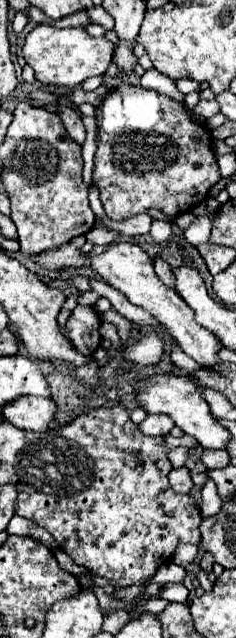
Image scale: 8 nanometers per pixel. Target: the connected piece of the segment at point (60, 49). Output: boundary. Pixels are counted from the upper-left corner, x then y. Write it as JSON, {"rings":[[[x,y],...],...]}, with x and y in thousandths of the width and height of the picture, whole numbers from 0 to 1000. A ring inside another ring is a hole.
{"rings":[[[153,39],[93,74],[110,99],[153,111],[153,124],[186,133],[331,136],[356,124],[441,118],[475,99],[483,71],[449,58],[381,58],[356,45],[237,45],[212,39]]]}

